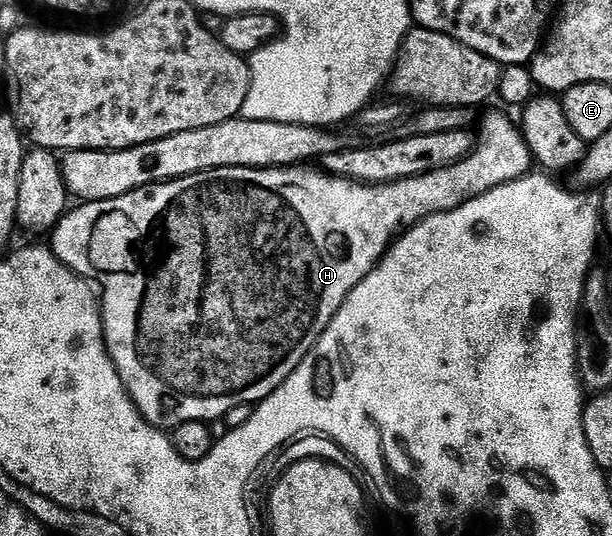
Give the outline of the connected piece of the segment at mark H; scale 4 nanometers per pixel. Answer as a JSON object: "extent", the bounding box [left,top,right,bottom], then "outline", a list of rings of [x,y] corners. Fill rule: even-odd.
{"extent":[51,115,531,429],"outline":[[[489,115],[484,119],[485,116],[479,123],[481,135],[479,131],[475,148],[464,162],[398,183],[357,184],[291,167],[228,167],[195,173],[182,179],[171,179],[167,183],[152,183],[123,197],[94,203],[82,202],[77,208],[74,206],[66,210],[64,217],[51,232],[51,250],[64,267],[99,288],[101,323],[105,326],[105,348],[109,350],[109,356],[117,367],[129,400],[137,407],[137,412],[145,418],[146,423],[158,429],[172,429],[184,423],[209,423],[213,419],[221,421],[227,413],[231,413],[231,409],[239,405],[262,403],[275,388],[287,381],[287,377],[299,366],[303,357],[307,357],[307,353],[317,344],[335,313],[339,313],[343,301],[347,301],[351,289],[355,289],[355,285],[359,285],[363,277],[375,270],[377,262],[383,258],[402,229],[411,228],[429,215],[455,209],[499,185],[507,185],[530,174],[531,156],[529,147],[521,136],[520,126],[514,120],[512,123],[505,115]]]}

